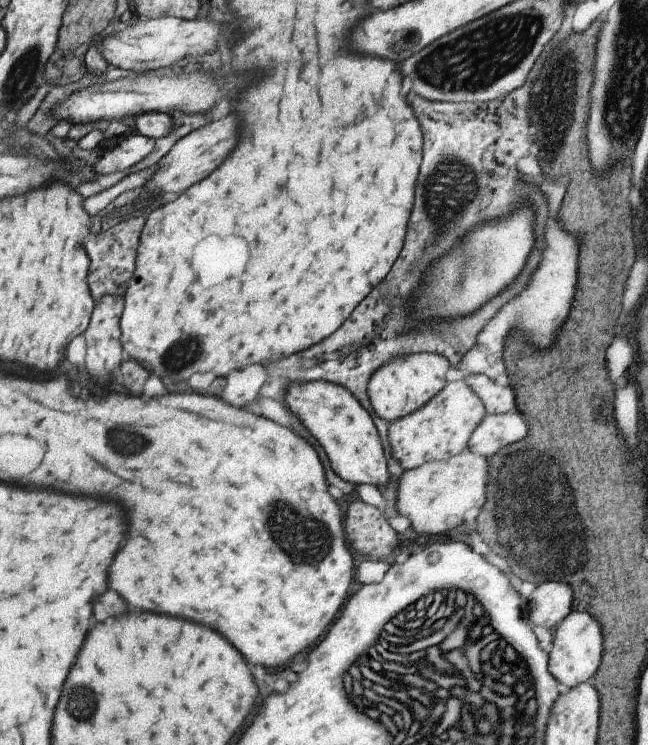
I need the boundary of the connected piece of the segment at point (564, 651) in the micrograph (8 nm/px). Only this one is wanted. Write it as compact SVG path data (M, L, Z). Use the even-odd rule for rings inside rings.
M570 611L557 625L552 640L552 650L548 653L548 670L557 680L569 688L581 682L591 682L599 669L604 650L603 630L600 623L588 612Z

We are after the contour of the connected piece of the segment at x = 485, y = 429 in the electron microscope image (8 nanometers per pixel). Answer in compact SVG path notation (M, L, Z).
M516 407L502 414L486 413L468 439L467 449L488 458L508 444L522 440L526 434L526 420Z

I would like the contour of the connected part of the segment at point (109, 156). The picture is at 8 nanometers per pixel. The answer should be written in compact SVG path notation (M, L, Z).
M130 131L105 146L94 165L98 174L122 172L125 168L143 162L143 158L155 149L155 139Z

